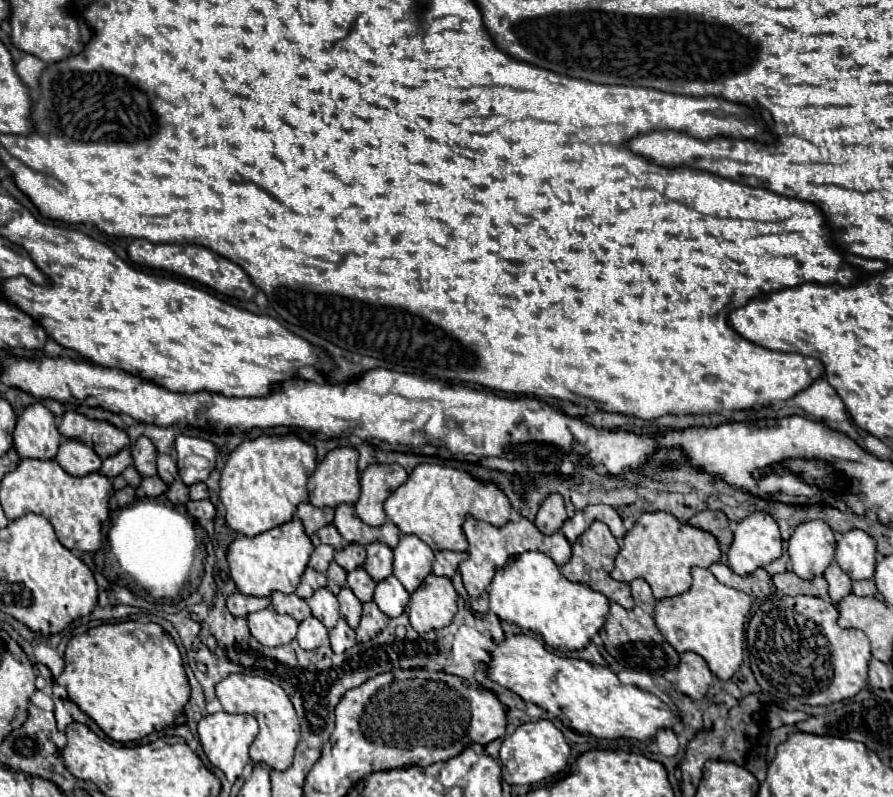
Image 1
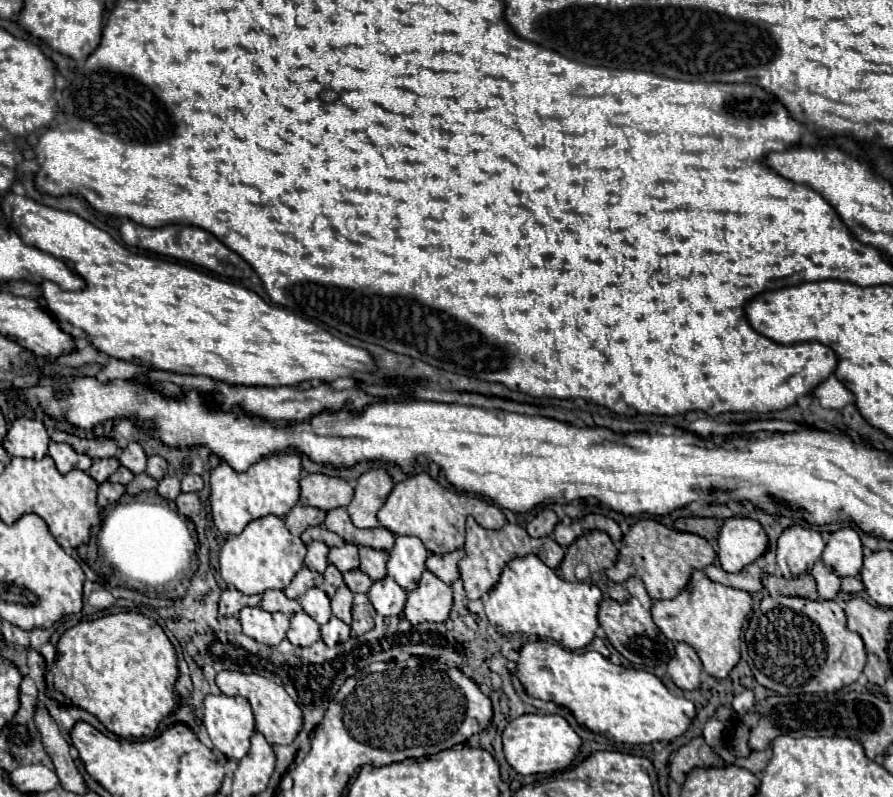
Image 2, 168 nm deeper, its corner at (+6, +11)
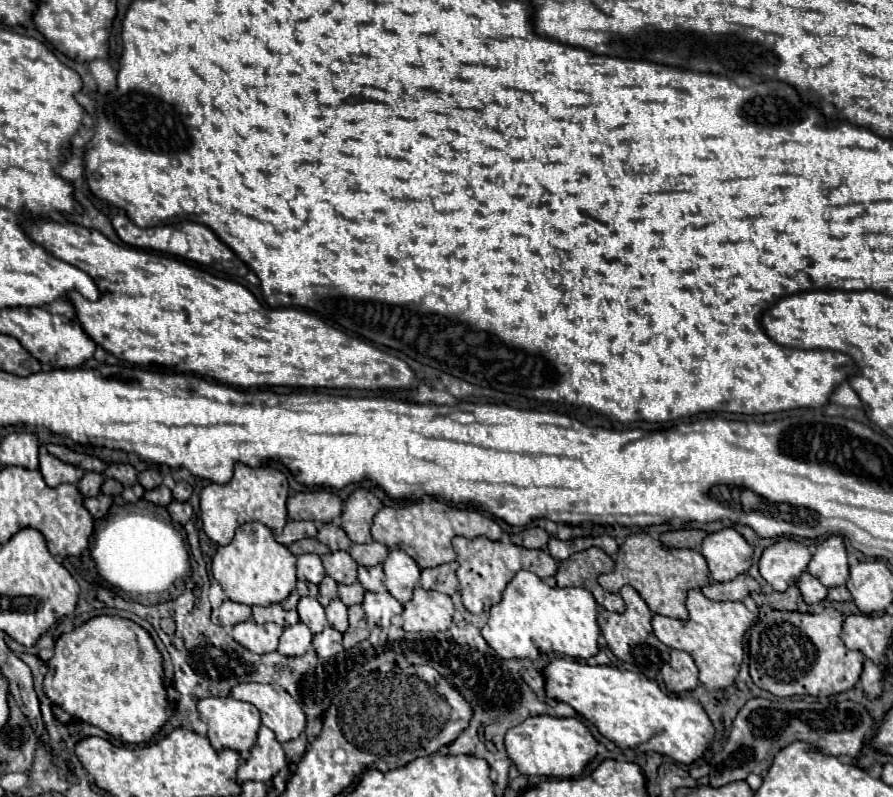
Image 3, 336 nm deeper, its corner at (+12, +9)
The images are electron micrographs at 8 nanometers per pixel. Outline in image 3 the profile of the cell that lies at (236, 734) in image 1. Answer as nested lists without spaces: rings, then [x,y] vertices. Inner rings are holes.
[[[232,696],[226,698],[204,698],[198,702],[198,712],[200,712],[200,720],[208,726],[208,740],[216,750],[234,750],[242,756],[246,756],[250,752],[250,748],[256,742],[256,732],[260,728],[260,714],[256,710],[256,706],[252,706],[250,702],[242,702],[236,700]]]

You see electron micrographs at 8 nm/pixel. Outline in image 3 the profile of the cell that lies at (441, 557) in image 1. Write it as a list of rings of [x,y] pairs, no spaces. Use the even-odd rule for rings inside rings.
[[[448,562],[448,564],[440,564],[436,568],[426,568],[426,570],[422,570],[420,586],[426,590],[436,590],[436,592],[452,596],[458,590],[456,568],[458,568],[458,562]]]

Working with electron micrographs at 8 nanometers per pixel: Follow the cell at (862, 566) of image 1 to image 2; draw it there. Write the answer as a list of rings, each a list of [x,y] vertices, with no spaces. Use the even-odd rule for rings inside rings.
[[[852,528],[836,530],[822,554],[822,562],[828,564],[840,578],[858,576],[862,568],[862,542]]]

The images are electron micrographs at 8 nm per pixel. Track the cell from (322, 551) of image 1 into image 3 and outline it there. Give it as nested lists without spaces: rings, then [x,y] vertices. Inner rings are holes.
[[[302,554],[302,556],[298,556],[296,572],[298,572],[300,580],[320,584],[320,580],[324,578],[324,566],[322,566],[320,556],[318,554]]]

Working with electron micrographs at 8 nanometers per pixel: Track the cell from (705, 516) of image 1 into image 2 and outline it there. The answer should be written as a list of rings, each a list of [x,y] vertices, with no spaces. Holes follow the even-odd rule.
[[[680,518],[674,522],[674,530],[682,530],[682,532],[690,532],[690,534],[698,534],[702,538],[706,538],[712,546],[716,546],[716,538],[720,532],[722,522],[716,518]]]

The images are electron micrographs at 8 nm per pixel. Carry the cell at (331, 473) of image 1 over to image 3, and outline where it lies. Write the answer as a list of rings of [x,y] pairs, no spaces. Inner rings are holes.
[[[330,490],[296,492],[288,498],[290,520],[314,520],[332,522],[342,514],[342,500]]]

